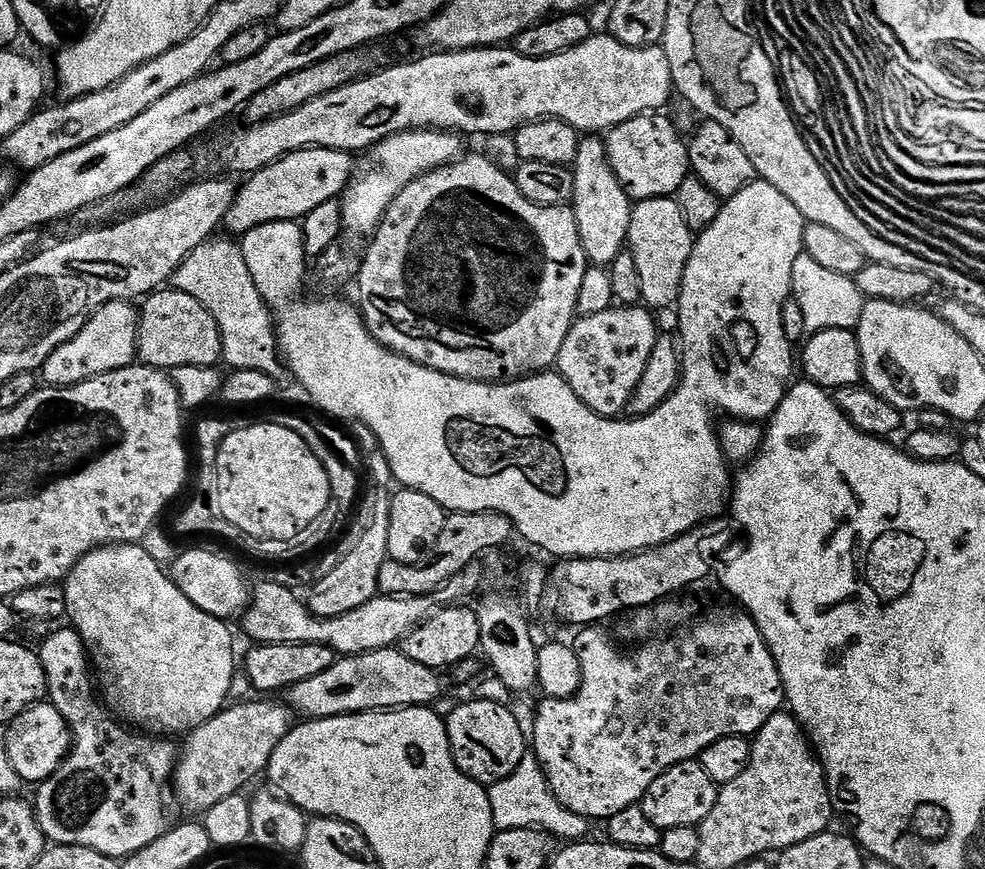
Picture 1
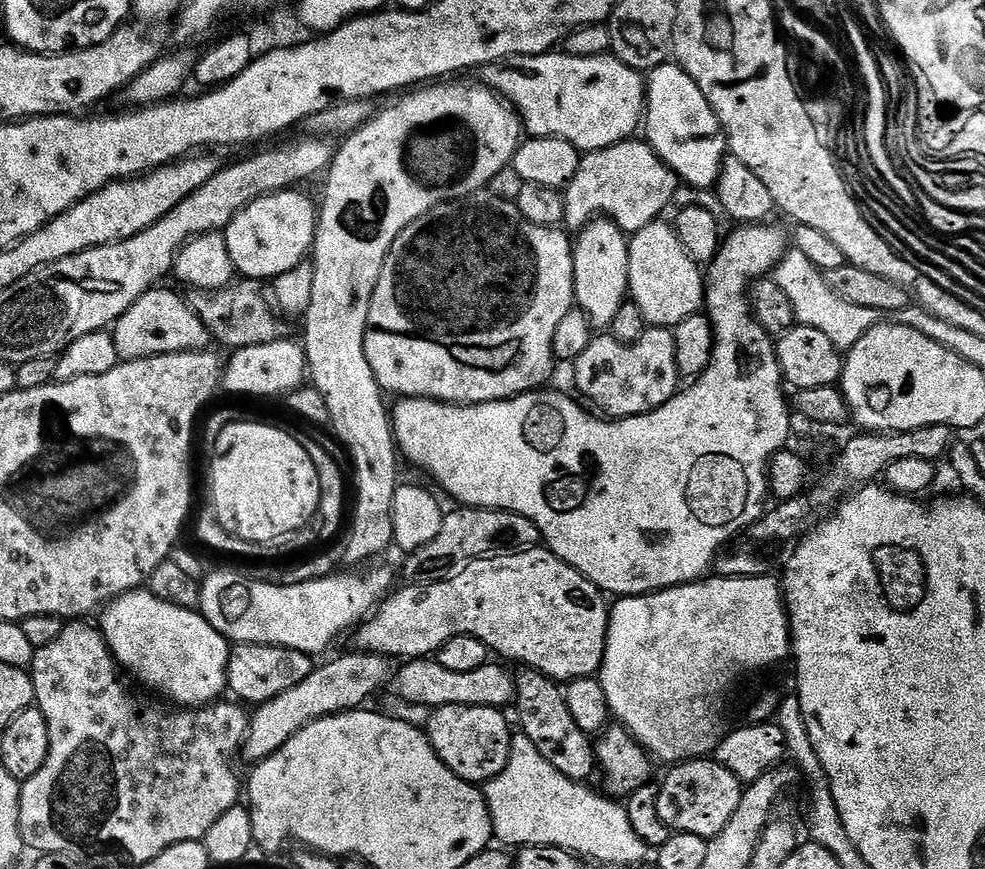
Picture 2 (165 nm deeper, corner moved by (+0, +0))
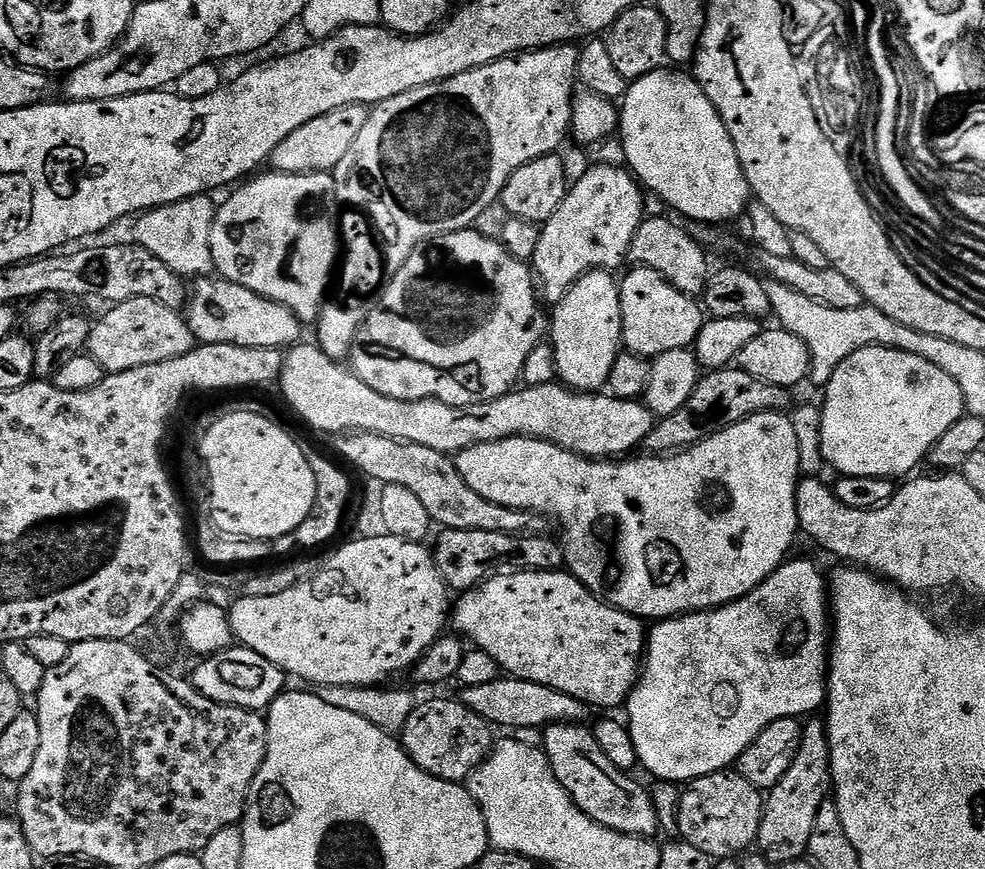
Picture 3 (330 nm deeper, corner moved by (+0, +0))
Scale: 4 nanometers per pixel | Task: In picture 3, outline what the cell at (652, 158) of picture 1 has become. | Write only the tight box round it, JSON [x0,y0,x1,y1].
[530,163,646,302]

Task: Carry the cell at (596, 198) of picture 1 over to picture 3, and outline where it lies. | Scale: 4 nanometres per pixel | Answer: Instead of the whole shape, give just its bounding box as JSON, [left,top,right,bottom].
[550,270,622,392]

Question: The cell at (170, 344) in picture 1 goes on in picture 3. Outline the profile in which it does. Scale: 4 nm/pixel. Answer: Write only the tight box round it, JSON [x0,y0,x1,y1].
[87,298,198,373]

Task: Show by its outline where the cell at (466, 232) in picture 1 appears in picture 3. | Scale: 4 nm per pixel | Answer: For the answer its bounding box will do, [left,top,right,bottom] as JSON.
[350,231,546,408]

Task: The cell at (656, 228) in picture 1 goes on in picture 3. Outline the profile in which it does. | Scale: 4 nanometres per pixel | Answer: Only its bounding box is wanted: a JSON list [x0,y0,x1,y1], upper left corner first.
[619,266,705,358]

